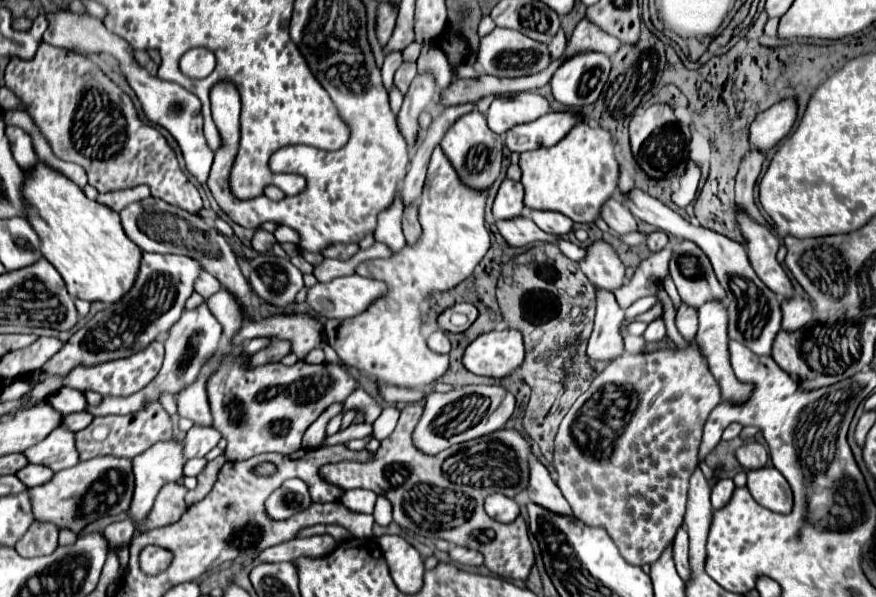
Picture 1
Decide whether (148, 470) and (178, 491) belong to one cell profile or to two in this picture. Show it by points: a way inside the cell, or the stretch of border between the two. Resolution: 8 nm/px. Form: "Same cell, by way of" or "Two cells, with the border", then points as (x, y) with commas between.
Two cells, with the border (138, 525), (146, 518), (149, 511), (152, 511), (160, 488), (164, 484), (177, 481)

